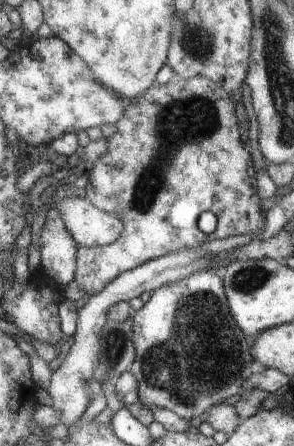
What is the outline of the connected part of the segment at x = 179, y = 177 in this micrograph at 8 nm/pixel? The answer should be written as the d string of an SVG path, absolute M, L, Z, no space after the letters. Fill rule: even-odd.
M204 76L192 77L188 80L175 77L163 85L151 86L144 93L132 98L129 109L126 110L125 117L121 121L116 122L115 125L116 132L112 137L107 138L108 152L94 162L94 168L87 174L90 182L85 186L85 198L100 210L109 212L110 214L116 214L119 219L122 219L122 222L124 222L124 232L120 234L116 242L106 246L88 248L87 246L77 245L77 272L74 280L78 282L78 288L82 292L86 292L85 296L92 297L97 295L112 281L116 280L117 277L120 277L121 274L136 269L137 266L144 265L145 262L153 261L167 254L181 251L182 249L199 247L204 242L209 242L210 240L226 239L230 236L255 235L264 229L267 214L262 212L259 205L260 198L258 198L258 186L253 161L251 154L244 147L244 142L241 139L241 122L237 116L237 106L230 100L230 96L224 87L218 86L212 79ZM208 210L213 212L214 216L217 216L216 229L210 234L206 234L198 228L200 214Z

